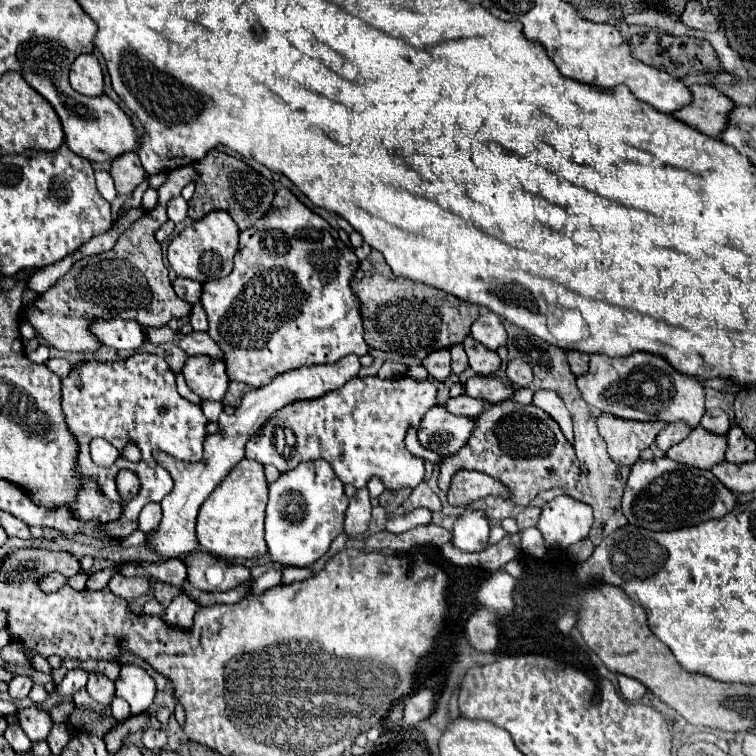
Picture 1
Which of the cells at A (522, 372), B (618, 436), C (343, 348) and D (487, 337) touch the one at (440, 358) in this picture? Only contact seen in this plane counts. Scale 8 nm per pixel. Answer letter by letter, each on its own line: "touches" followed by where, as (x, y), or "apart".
A: apart
B: apart
C: apart
D: apart

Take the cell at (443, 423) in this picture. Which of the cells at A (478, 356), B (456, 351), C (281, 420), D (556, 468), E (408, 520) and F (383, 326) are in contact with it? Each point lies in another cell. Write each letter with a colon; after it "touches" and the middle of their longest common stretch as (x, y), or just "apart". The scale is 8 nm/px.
A: apart
B: apart
C: touches (424, 415)
D: touches (466, 442)
E: apart
F: apart

